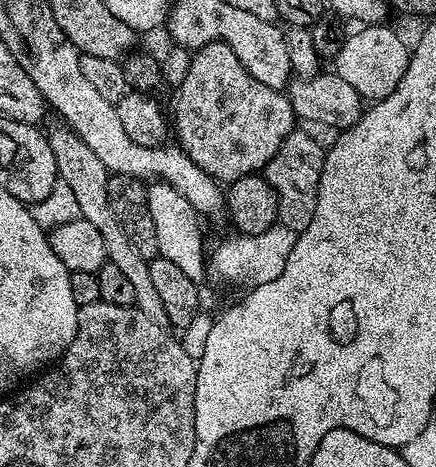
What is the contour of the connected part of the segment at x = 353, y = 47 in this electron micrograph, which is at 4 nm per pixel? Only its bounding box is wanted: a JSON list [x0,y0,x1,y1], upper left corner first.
[332,24,412,103]

